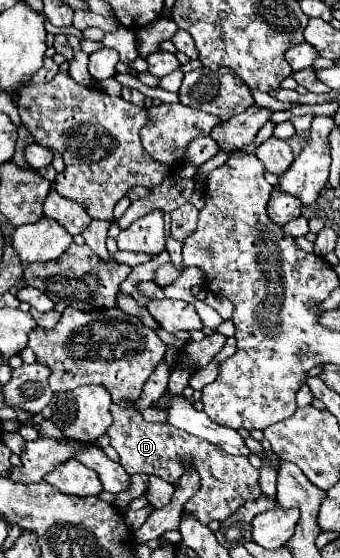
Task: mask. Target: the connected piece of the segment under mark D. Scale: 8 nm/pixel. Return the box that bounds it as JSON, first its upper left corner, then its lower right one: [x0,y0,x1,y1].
[106,400,262,526]

